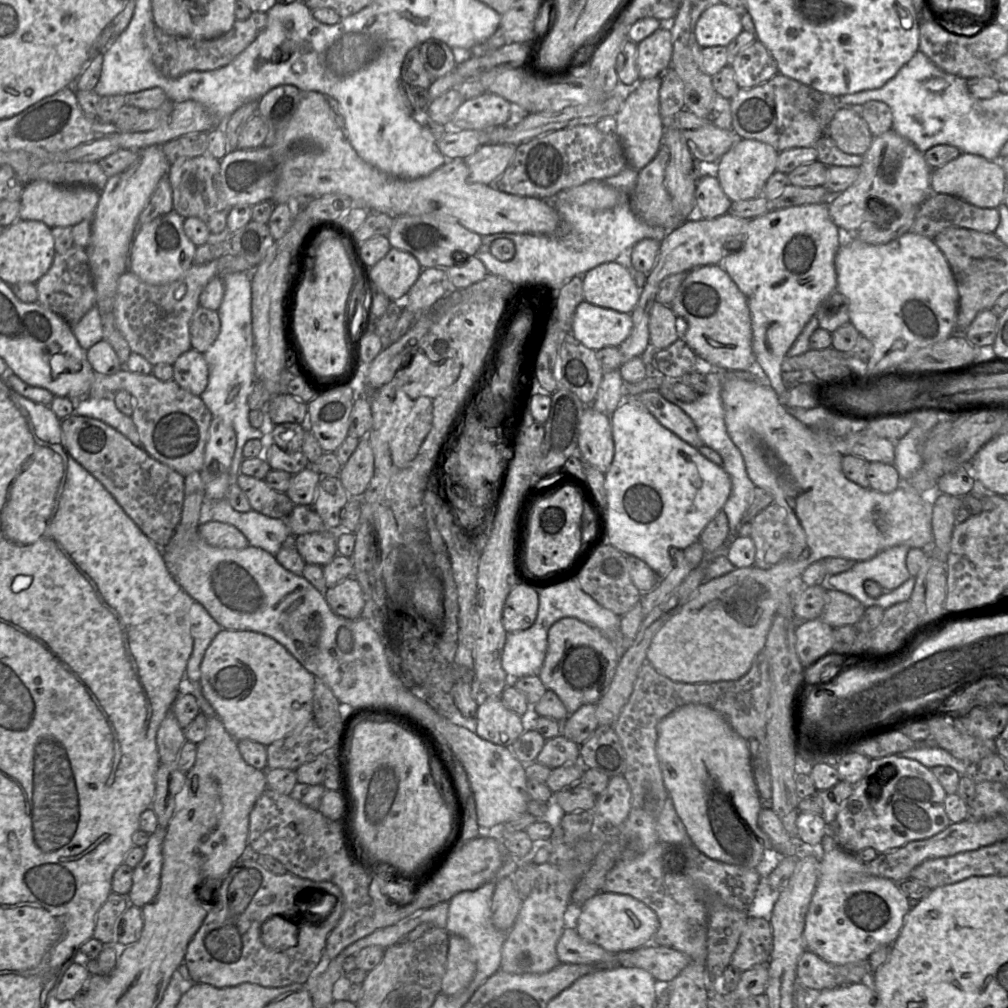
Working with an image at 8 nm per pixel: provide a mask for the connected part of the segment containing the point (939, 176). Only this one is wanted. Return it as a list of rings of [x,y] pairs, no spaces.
[[[961,153],[957,158],[933,169],[930,185],[932,193],[953,195],[981,208],[997,208],[1005,197],[1005,180],[1005,172],[999,161]]]

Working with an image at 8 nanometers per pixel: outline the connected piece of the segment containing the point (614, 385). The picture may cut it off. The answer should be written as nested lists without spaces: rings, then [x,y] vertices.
[[[620,371],[605,372],[591,406],[597,411],[611,416],[624,400],[625,382]]]

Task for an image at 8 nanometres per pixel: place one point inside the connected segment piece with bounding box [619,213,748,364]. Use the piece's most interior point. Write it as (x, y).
(695, 243)

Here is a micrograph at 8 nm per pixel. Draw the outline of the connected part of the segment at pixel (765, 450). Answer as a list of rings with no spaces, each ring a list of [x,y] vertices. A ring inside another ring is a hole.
[[[725,373],[721,390],[721,398],[728,434],[743,455],[749,478],[752,480],[754,485],[768,491],[773,496],[774,503],[779,504],[786,510],[787,524],[792,535],[792,547],[790,552],[780,562],[769,569],[761,569],[754,565],[746,568],[735,568],[730,573],[702,583],[695,594],[661,626],[654,635],[651,644],[647,649],[647,662],[658,673],[675,682],[690,684],[713,683],[718,681],[732,681],[743,677],[751,668],[757,654],[764,649],[767,635],[780,602],[786,595],[790,595],[792,585],[797,581],[797,579],[801,579],[801,575],[804,570],[814,562],[824,560],[829,557],[845,558],[857,562],[866,561],[873,558],[878,553],[894,546],[907,545],[910,548],[922,549],[933,541],[931,495],[921,495],[915,488],[902,480],[901,485],[890,493],[882,493],[873,490],[872,488],[864,488],[850,481],[844,475],[841,465],[842,457],[846,453],[843,451],[840,443],[840,439],[843,438],[834,438],[832,436],[830,439],[820,439],[817,437],[810,427],[806,426],[797,418],[789,414],[782,399],[769,385],[769,383],[762,383],[758,380],[746,380],[738,377],[735,373]]]

